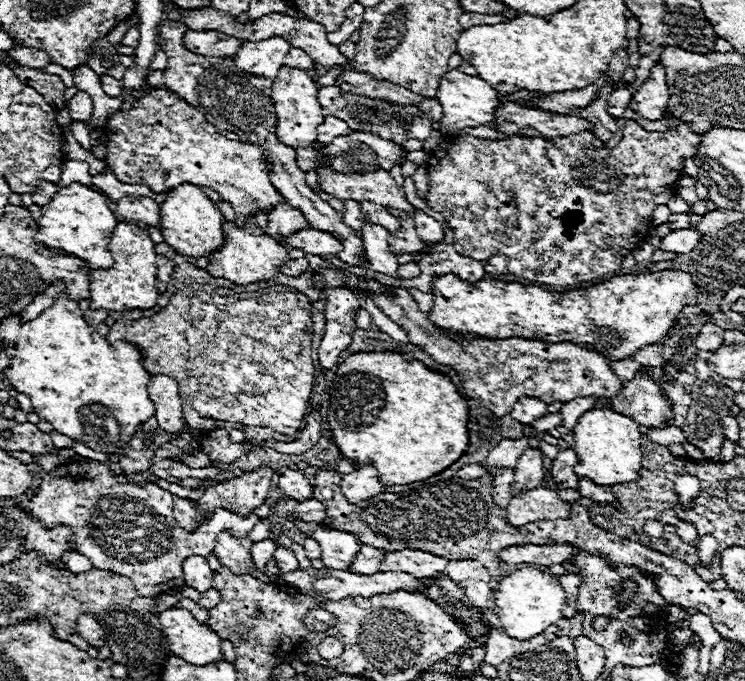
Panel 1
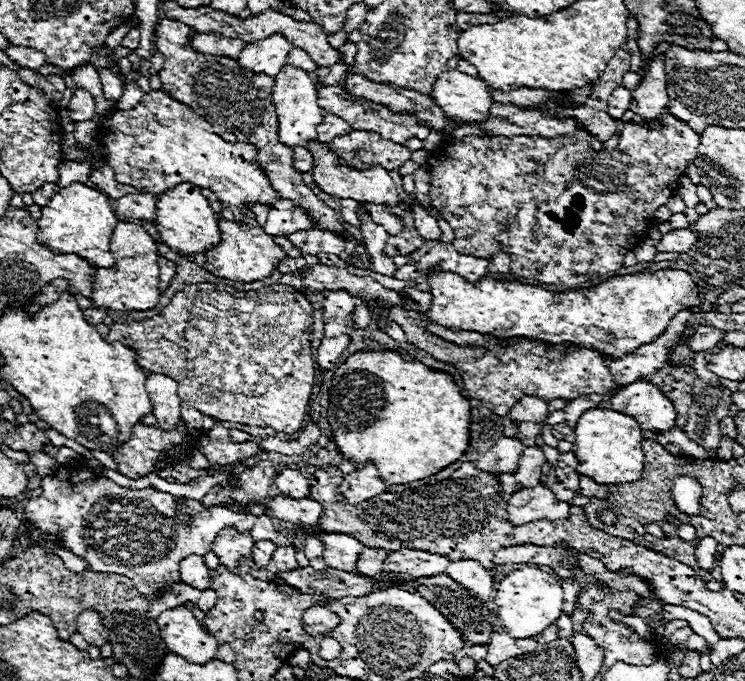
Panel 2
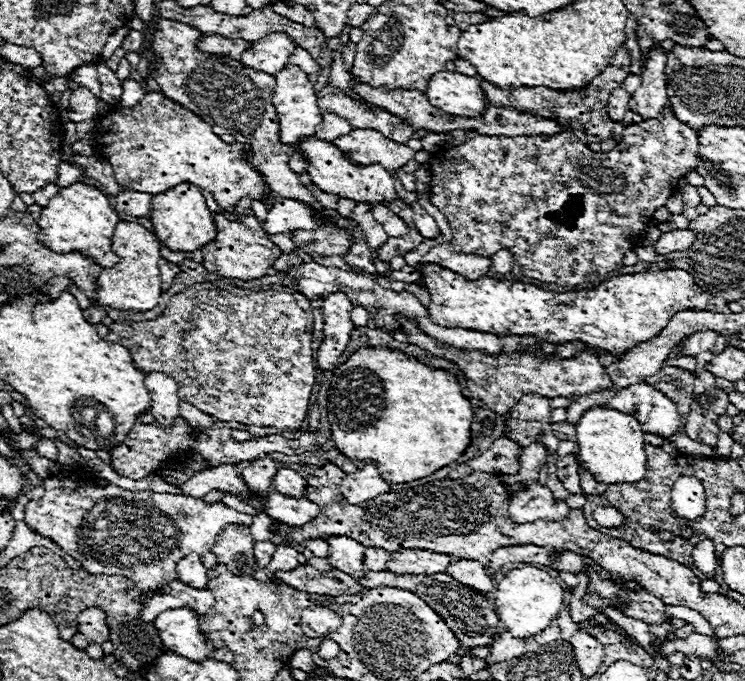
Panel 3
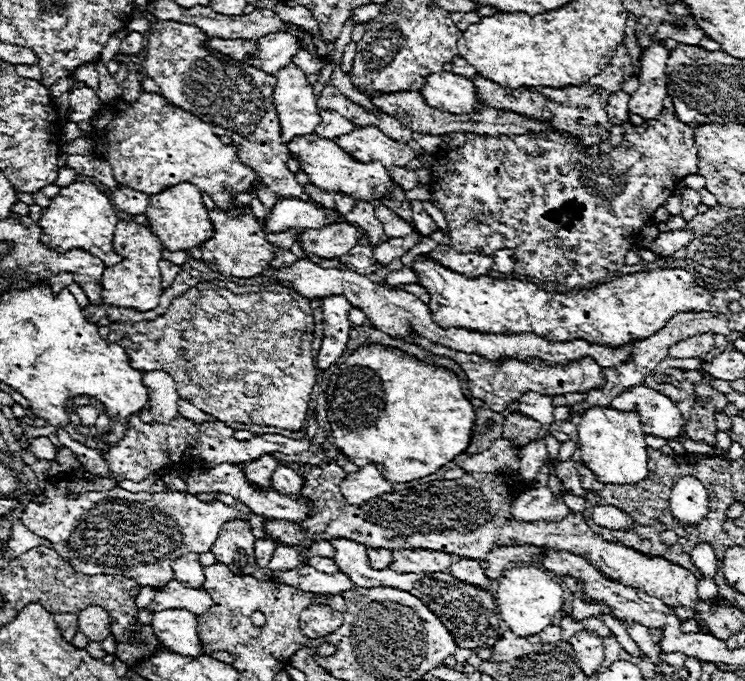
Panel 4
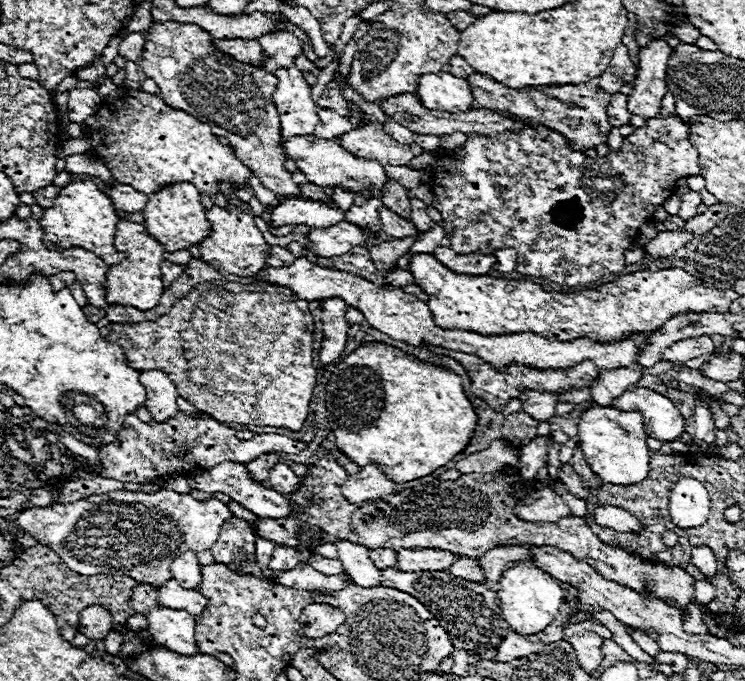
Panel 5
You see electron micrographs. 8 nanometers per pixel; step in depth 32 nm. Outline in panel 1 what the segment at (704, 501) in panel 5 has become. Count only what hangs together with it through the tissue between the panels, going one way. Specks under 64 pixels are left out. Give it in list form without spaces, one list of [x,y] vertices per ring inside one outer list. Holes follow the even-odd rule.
[[[680,476],[676,482],[674,482],[674,490],[676,490],[676,496],[680,500],[682,506],[690,506],[694,502],[694,498],[698,498],[700,494],[700,480],[696,476]]]

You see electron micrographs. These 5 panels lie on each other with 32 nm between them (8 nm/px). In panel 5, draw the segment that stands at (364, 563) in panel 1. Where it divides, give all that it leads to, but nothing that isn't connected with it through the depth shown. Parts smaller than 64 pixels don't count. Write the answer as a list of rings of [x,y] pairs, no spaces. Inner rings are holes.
[[[378,548],[378,550],[368,550],[372,562],[376,562],[376,566],[396,566],[398,558],[396,558],[396,550],[392,548]]]

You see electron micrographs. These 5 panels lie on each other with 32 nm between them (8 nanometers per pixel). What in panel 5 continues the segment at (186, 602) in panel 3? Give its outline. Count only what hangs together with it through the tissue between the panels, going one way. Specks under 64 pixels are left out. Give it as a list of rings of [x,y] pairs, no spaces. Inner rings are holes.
[[[168,580],[158,588],[158,598],[162,606],[176,608],[176,610],[188,610],[190,614],[200,614],[206,606],[206,598],[198,594],[196,590],[186,590],[178,582]]]

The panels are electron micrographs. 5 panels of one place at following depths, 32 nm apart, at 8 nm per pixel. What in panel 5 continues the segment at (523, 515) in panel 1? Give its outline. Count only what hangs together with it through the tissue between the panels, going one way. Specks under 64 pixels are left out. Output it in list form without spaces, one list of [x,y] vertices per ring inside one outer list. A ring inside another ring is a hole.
[[[540,488],[528,498],[524,498],[520,506],[516,506],[516,514],[518,518],[524,518],[528,522],[558,522],[572,512],[554,490]]]

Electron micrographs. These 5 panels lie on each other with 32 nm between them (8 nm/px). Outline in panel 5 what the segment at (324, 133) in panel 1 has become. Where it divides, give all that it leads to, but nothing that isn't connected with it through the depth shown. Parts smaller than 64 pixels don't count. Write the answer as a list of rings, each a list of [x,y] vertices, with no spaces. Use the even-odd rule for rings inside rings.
[[[318,108],[318,116],[320,116],[320,122],[316,124],[316,130],[314,130],[318,138],[334,138],[340,134],[346,134],[348,130],[354,130],[350,120],[332,108]]]

